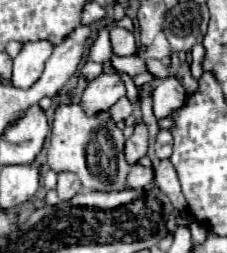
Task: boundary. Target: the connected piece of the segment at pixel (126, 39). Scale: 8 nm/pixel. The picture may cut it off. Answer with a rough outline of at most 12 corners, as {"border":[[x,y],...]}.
{"border":[[111,27],[111,47],[117,55],[137,51],[131,31]]}

